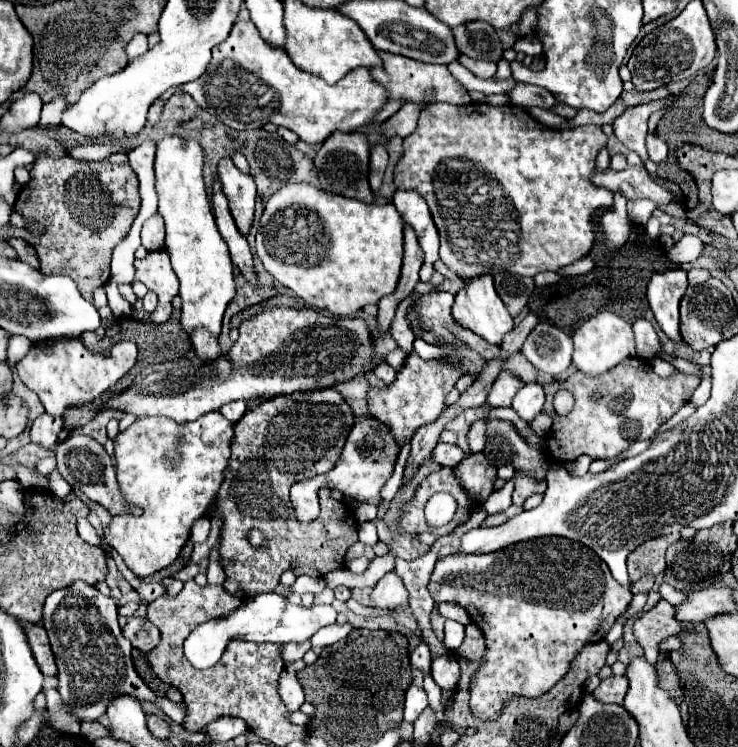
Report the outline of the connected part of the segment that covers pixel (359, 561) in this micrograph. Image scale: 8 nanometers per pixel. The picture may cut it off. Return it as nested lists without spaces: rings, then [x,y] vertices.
[[[359,556],[359,558],[353,558],[353,560],[349,560],[347,562],[347,570],[349,572],[353,572],[353,574],[363,574],[367,568],[369,568],[369,558],[365,558],[365,556]]]

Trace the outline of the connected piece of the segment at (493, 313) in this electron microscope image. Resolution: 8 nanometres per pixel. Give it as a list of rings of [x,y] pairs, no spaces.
[[[481,276],[481,278],[475,278],[467,284],[467,288],[459,290],[455,294],[455,304],[453,304],[453,318],[459,326],[475,332],[477,336],[481,336],[483,340],[487,340],[489,344],[495,344],[495,346],[501,346],[503,342],[503,336],[507,332],[513,330],[513,318],[511,314],[507,312],[505,304],[501,302],[501,298],[497,296],[495,292],[495,286],[493,286],[493,278],[491,276]]]

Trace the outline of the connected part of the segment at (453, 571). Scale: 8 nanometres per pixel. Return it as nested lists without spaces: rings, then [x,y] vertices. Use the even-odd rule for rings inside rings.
[[[535,538],[517,542],[501,552],[463,556],[453,554],[437,560],[427,584],[435,602],[453,602],[467,610],[471,622],[485,634],[487,652],[483,666],[471,680],[471,710],[481,720],[493,720],[511,696],[541,696],[569,670],[571,660],[585,644],[599,642],[607,636],[613,622],[625,612],[633,594],[623,588],[609,572],[607,564],[587,546],[567,538]]]

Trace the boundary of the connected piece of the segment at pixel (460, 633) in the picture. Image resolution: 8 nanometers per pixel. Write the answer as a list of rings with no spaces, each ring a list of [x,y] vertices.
[[[445,620],[445,646],[449,652],[455,652],[465,640],[465,628],[459,622]]]

